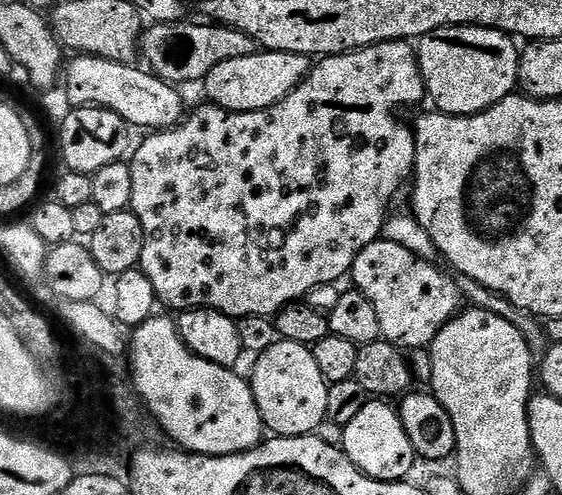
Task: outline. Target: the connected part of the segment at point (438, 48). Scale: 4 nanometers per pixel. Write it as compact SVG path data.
M447 26L430 32L418 42L427 97L441 114L480 114L489 110L517 89L520 52L513 35L485 26Z

